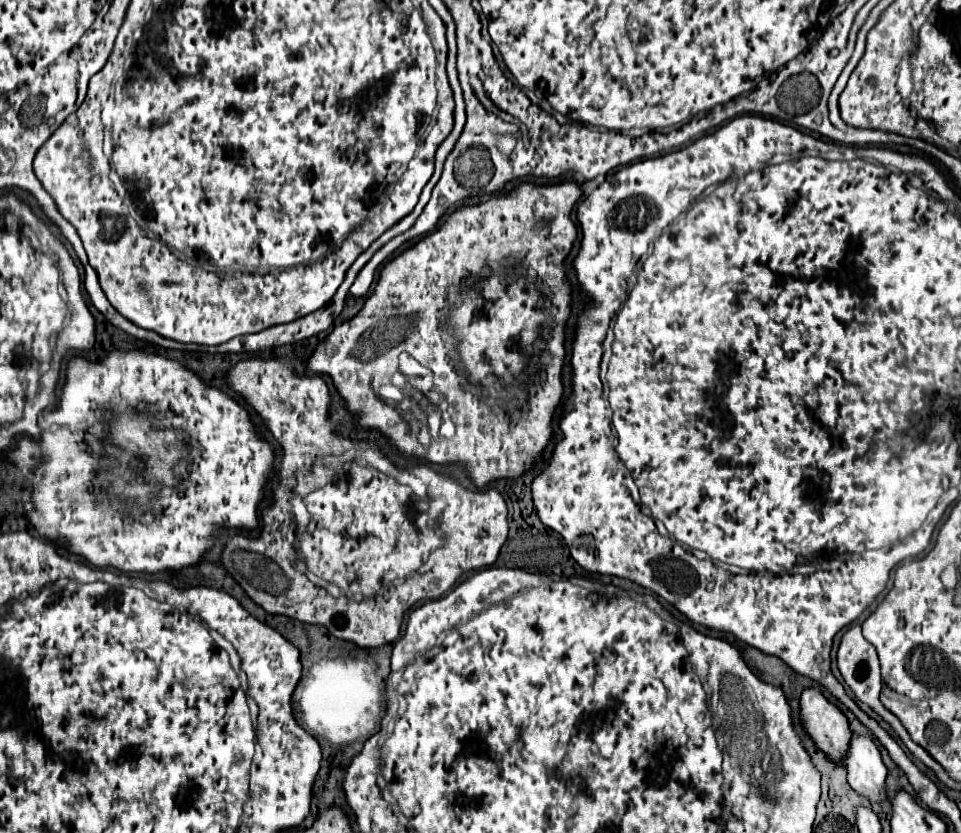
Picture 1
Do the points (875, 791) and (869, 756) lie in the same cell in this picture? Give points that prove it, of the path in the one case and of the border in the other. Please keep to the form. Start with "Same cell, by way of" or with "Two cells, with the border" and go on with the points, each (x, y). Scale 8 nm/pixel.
Same cell, by way of (871, 785)

